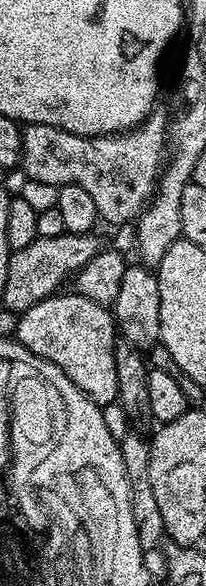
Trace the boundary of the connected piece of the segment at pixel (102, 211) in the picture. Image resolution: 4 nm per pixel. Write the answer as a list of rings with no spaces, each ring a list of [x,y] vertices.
[[[154,111],[141,124],[124,133],[107,133],[104,137],[84,137],[50,125],[25,125],[21,131],[21,164],[28,180],[49,184],[57,188],[77,185],[94,200],[98,218],[111,225],[134,222],[152,200],[157,182],[167,160],[167,117]]]

